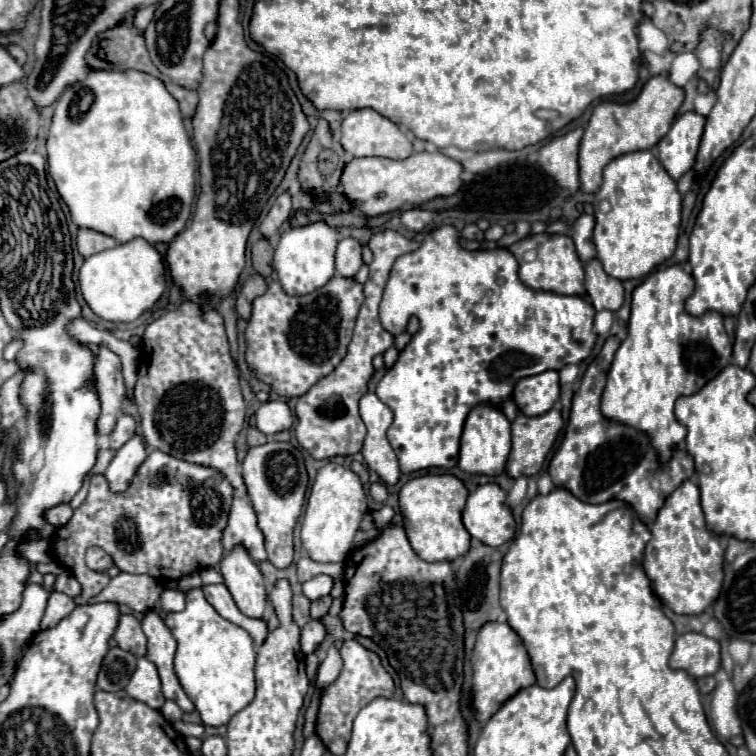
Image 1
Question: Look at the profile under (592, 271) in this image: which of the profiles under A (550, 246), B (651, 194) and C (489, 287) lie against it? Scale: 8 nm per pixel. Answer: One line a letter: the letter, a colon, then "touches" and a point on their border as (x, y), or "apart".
A: touches (583, 280)
B: touches (606, 271)
C: touches (591, 303)

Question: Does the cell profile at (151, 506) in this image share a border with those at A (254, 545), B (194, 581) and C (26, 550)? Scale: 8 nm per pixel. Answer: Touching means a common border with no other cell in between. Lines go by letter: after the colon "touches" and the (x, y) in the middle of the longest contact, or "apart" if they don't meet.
A: touches (225, 525)
B: touches (187, 575)
C: touches (50, 551)

